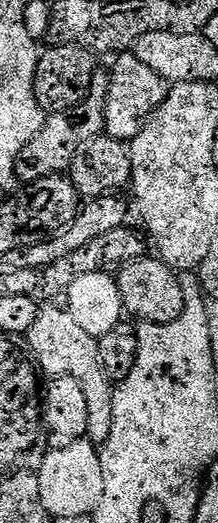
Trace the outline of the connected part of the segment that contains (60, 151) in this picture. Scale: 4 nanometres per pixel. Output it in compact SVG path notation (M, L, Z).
M96 69L93 73L92 85L85 94L83 102L74 108L74 113L49 114L45 118L42 129L16 158L16 178L21 184L48 179L59 171L66 170L77 158L81 148L104 135L104 102L107 92L108 71Z

